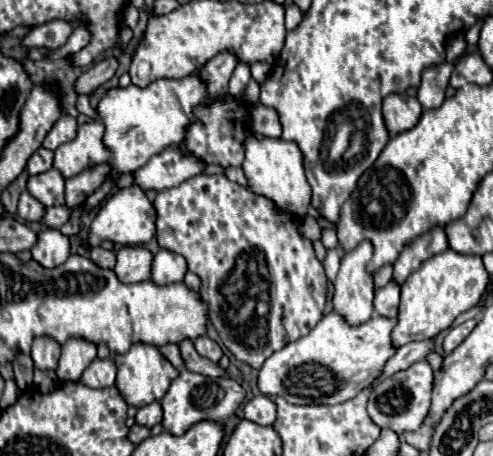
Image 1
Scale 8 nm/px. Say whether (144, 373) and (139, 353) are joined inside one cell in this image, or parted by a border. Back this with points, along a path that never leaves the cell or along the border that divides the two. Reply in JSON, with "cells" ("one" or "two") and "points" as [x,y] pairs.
{"cells":"one","points":[[143,363]]}

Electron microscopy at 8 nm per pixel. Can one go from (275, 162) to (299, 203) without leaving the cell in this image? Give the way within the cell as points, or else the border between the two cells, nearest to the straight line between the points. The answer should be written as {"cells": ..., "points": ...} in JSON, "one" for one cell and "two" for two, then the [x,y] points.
{"cells":"one","points":[[295,170]]}

